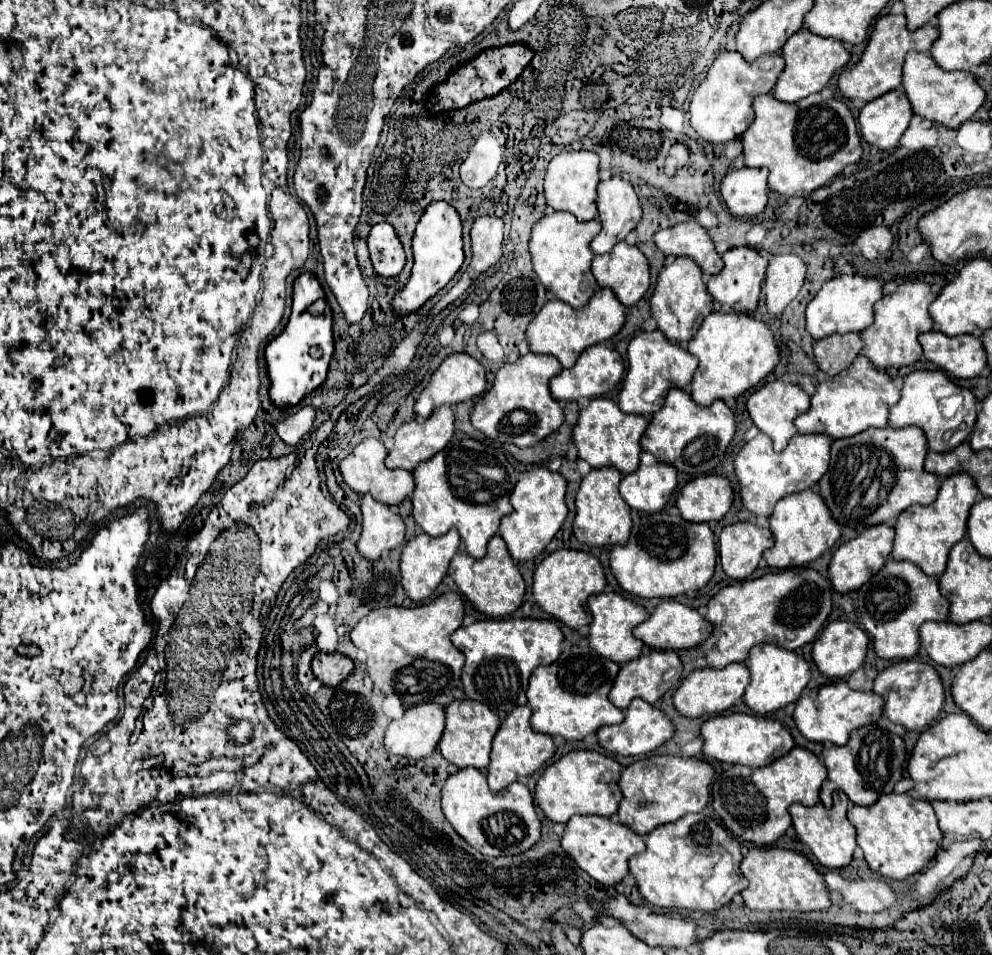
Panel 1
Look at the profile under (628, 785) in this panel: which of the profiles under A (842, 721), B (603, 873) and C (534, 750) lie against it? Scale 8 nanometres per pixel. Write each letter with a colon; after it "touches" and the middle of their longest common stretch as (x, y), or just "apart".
A: apart
B: touches (628, 828)
C: apart

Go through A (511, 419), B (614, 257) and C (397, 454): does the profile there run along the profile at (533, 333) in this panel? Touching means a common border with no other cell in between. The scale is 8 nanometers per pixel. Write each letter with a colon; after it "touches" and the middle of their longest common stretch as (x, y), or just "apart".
A: touches (552, 356)
B: touches (614, 296)
C: apart

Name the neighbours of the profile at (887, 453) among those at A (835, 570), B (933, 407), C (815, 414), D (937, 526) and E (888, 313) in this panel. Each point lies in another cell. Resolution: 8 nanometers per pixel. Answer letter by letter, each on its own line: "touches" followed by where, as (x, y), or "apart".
A: touches (876, 525)
B: touches (914, 426)
C: touches (859, 432)
D: touches (918, 503)
E: apart

